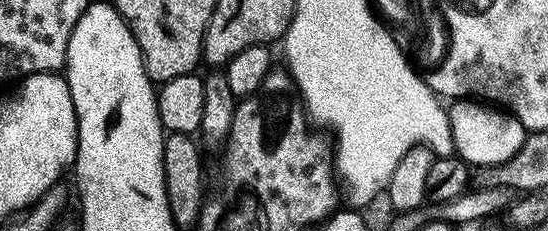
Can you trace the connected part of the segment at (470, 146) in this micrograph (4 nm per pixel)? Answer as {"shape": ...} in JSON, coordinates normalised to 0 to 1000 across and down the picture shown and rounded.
{"shape":[[[834,433],[818,463],[819,580],[827,593],[827,641],[832,680],[863,727],[909,719],[940,658],[954,623],[962,576],[958,541],[934,494],[914,468],[901,468],[892,450],[880,450],[870,433]]]}

